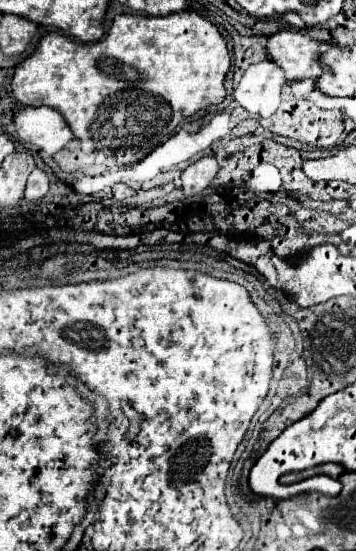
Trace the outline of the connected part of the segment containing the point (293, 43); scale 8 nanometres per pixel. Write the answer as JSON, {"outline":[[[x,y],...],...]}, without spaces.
{"outline":[[[283,30],[267,38],[267,52],[271,60],[285,72],[289,82],[313,78],[317,80],[323,74],[319,56],[321,42],[311,40],[307,34]]]}

